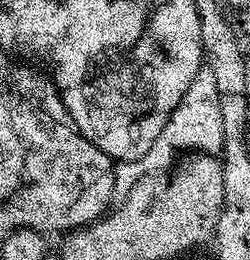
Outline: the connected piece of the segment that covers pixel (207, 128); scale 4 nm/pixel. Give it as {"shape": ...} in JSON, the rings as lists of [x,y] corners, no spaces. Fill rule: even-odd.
{"shape":[[[200,71],[193,79],[193,83],[189,83],[189,91],[185,91],[181,103],[177,103],[161,135],[157,135],[157,143],[149,147],[149,151],[141,160],[125,161],[118,166],[115,174],[116,186],[130,187],[145,176],[162,174],[170,170],[176,164],[177,158],[188,151],[215,155],[222,150],[222,147],[221,103],[217,103],[217,86],[211,73]]]}

